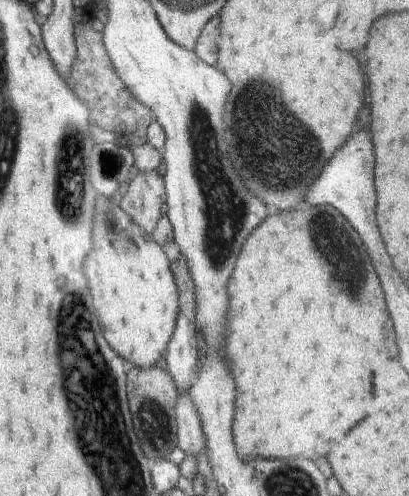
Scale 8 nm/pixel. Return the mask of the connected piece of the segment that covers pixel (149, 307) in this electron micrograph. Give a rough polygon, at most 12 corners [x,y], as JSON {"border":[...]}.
{"border":[[99,195],[84,260],[128,367],[166,352],[179,294],[166,253]]}

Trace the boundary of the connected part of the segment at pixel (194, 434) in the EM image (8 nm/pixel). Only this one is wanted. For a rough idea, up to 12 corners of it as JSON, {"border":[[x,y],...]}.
{"border":[[177,388],[179,447],[198,458],[207,446],[190,392]]}

